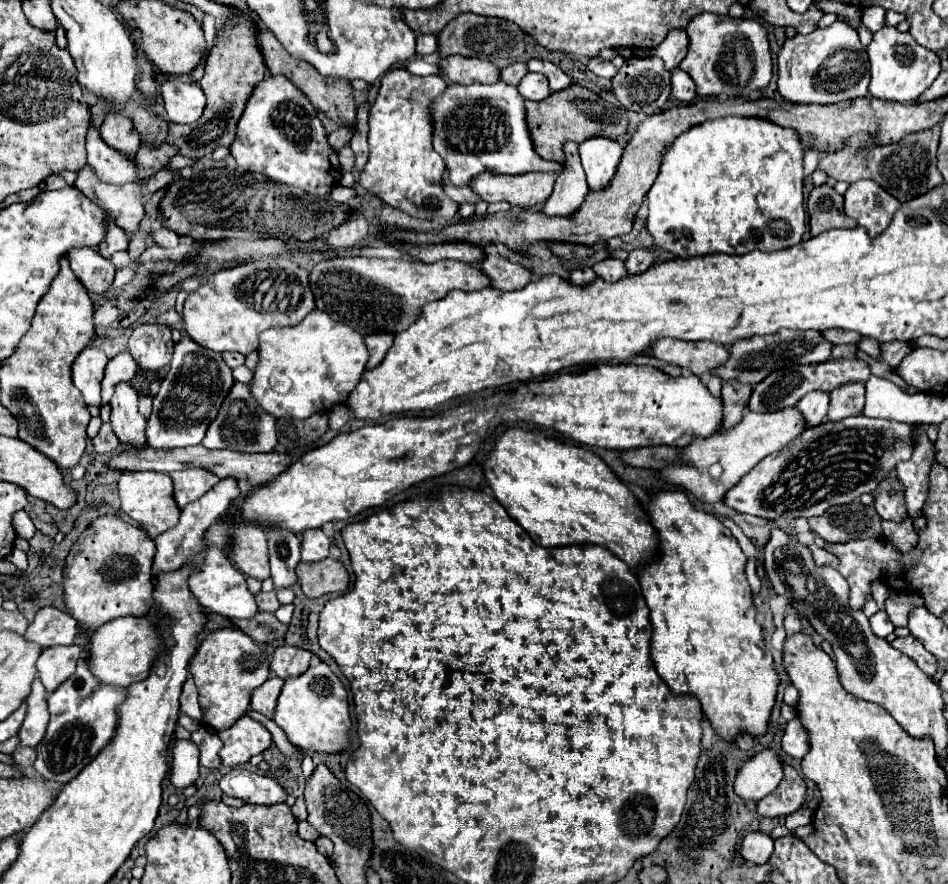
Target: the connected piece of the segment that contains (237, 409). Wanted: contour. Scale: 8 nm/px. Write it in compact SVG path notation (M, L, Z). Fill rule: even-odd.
M236 382L224 404L220 406L220 412L216 420L210 424L206 438L202 440L202 446L216 446L216 448L230 448L238 452L274 452L278 446L276 438L276 428L274 428L274 418L268 416L250 396L248 386Z

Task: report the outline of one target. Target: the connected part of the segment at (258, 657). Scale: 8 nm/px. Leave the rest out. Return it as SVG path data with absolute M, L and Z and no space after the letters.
M218 628L212 630L198 646L198 656L190 662L190 674L200 692L200 706L204 710L204 724L216 730L230 728L250 706L250 694L262 686L270 676L268 654L242 630Z

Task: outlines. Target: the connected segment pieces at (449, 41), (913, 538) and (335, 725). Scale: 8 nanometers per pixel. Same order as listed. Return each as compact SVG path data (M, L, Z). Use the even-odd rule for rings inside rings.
M462 14L438 34L438 54L440 56L450 56L450 54L472 56L472 58L488 60L498 68L506 68L512 62L520 62L522 60L520 56L526 54L526 48L528 48L528 34L524 28L508 20L486 18L478 14Z
M906 518L902 524L892 524L891 521L882 521L884 538L900 552L910 552L918 544L918 534L912 528L912 520Z
M314 660L298 678L286 678L272 720L286 732L288 742L302 752L340 754L350 748L352 720L346 698L348 694L340 678L324 662Z

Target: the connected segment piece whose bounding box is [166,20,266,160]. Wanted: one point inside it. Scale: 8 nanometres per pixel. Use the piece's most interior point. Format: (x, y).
(233, 70)

